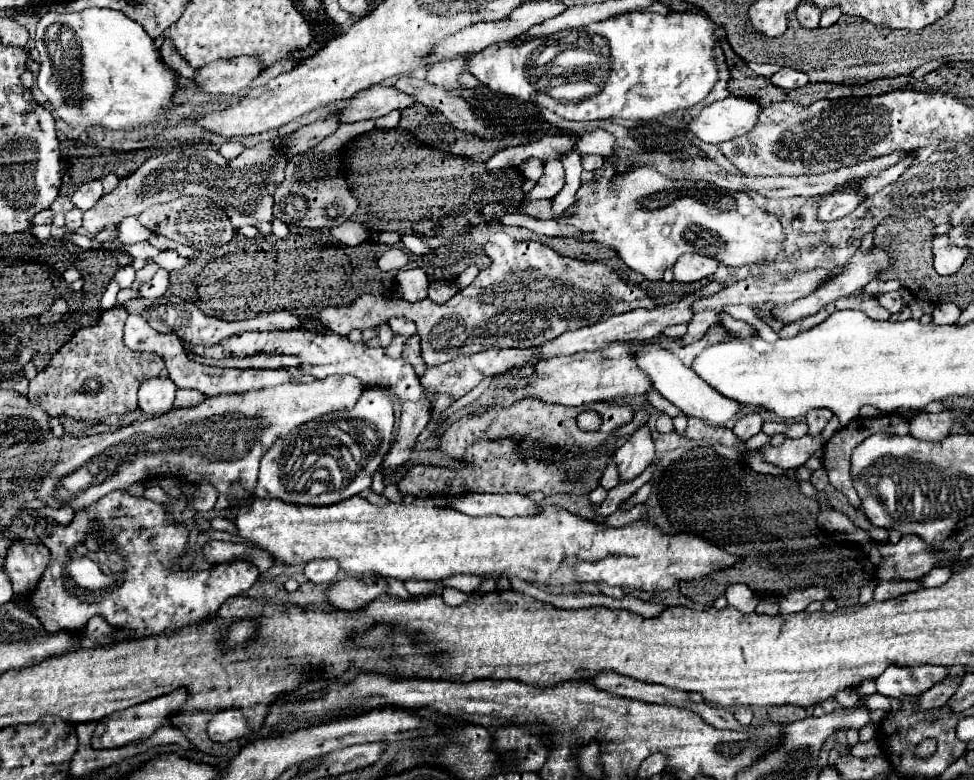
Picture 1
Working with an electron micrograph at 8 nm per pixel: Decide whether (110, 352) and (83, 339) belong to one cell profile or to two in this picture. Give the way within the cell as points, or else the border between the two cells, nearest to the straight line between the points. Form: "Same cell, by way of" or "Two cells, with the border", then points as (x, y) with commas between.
Same cell, by way of (97, 342)

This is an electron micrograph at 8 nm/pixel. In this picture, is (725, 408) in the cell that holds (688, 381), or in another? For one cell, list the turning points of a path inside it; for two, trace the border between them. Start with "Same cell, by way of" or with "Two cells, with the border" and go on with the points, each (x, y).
Same cell, by way of (704, 398)

